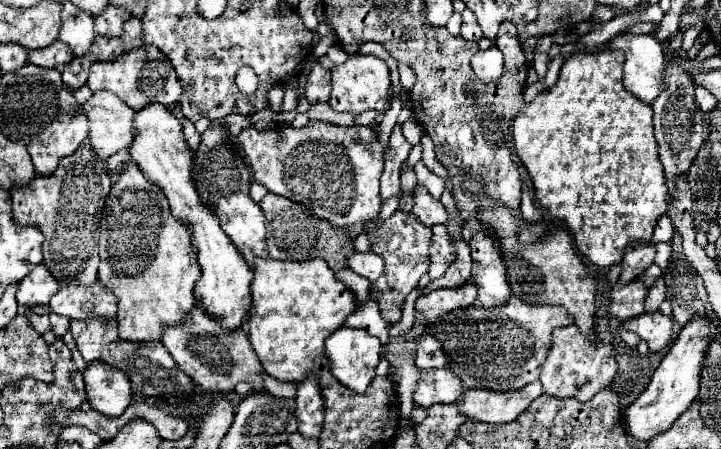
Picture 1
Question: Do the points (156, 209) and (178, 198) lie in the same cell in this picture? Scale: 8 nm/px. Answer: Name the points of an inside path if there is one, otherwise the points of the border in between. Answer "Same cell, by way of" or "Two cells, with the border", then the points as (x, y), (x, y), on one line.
Two cells, with the border (141, 173), (163, 191), (168, 199), (167, 203), (170, 205), (173, 217), (182, 221), (189, 228), (192, 236)

